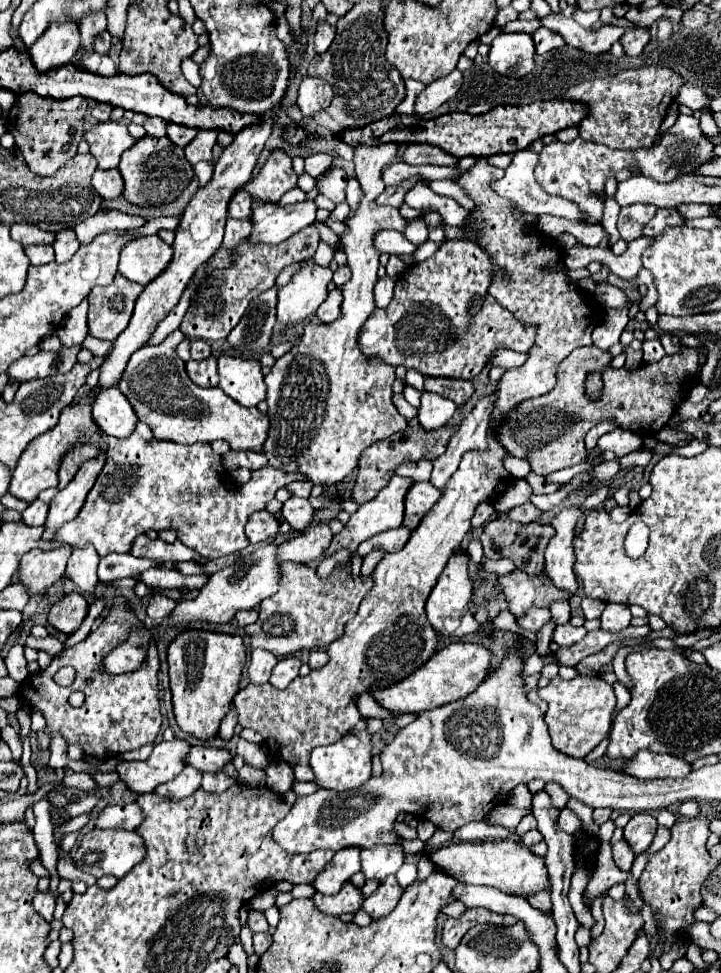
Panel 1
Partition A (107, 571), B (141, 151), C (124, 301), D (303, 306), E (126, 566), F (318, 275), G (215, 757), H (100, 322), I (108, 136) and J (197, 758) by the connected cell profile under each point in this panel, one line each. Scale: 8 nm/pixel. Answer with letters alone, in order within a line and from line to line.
A E
B
C H
D F
G J
I

